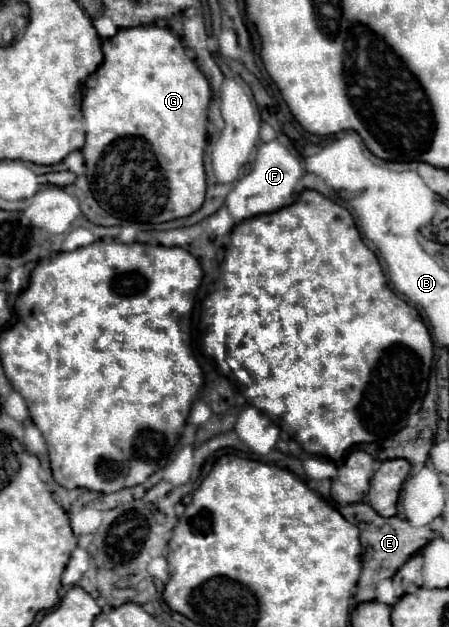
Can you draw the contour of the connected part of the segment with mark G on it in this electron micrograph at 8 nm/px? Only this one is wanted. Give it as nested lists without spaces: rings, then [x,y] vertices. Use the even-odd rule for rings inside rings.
[[[148,25],[148,27],[132,27],[132,29],[120,29],[112,39],[106,39],[102,43],[104,49],[104,63],[98,67],[96,73],[92,73],[86,79],[86,89],[84,89],[84,99],[82,99],[82,115],[84,115],[84,131],[86,131],[86,145],[82,147],[82,155],[84,155],[84,163],[86,163],[86,177],[90,183],[90,189],[96,197],[96,201],[100,203],[100,207],[118,217],[118,219],[126,219],[126,221],[134,221],[134,223],[164,223],[164,221],[172,221],[178,217],[188,217],[194,211],[198,211],[204,203],[204,195],[206,195],[206,175],[204,175],[204,161],[202,161],[202,145],[206,145],[206,111],[208,111],[208,103],[210,103],[210,85],[208,79],[200,73],[198,65],[188,59],[182,41],[170,33],[168,29],[156,27],[156,25]]]

